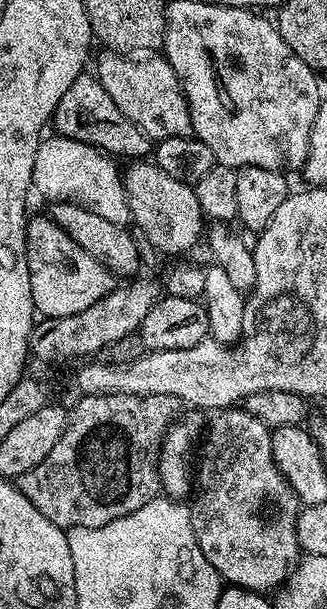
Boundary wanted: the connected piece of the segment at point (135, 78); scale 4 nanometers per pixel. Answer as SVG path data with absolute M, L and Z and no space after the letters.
M103 52L93 67L99 82L109 92L113 104L147 133L152 140L192 137L191 113L185 92L177 80L177 72L163 56L128 56L123 52Z

